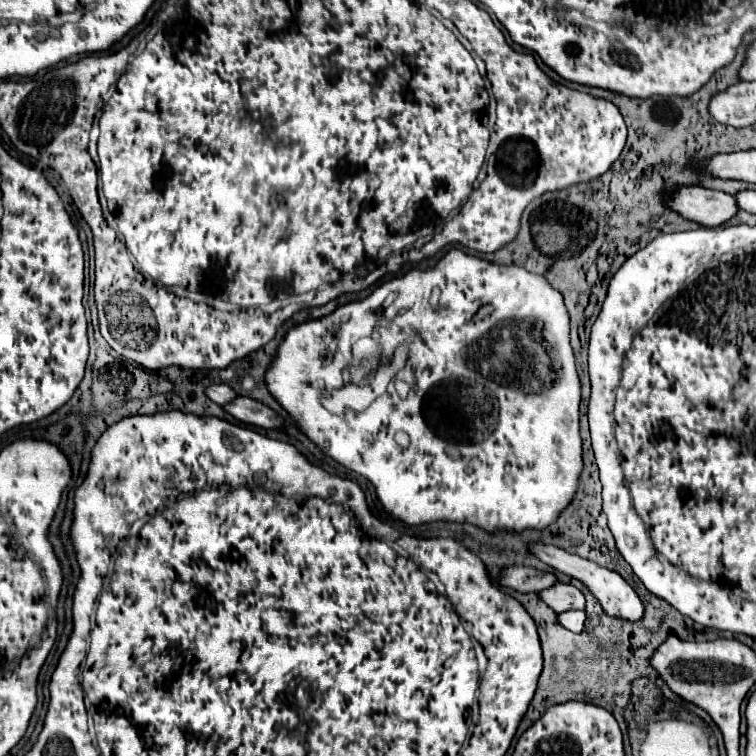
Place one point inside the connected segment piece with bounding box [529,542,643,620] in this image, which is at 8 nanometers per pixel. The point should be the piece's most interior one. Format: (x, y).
(616, 596)

